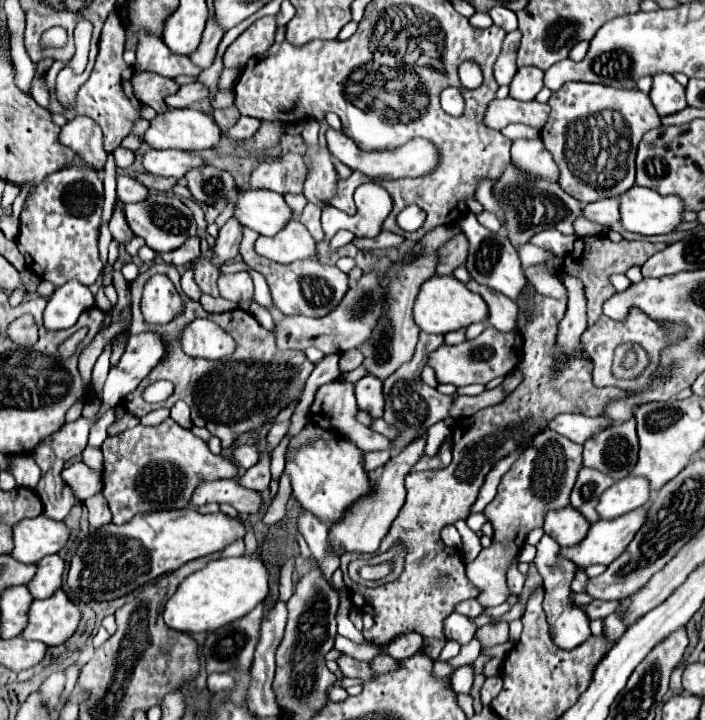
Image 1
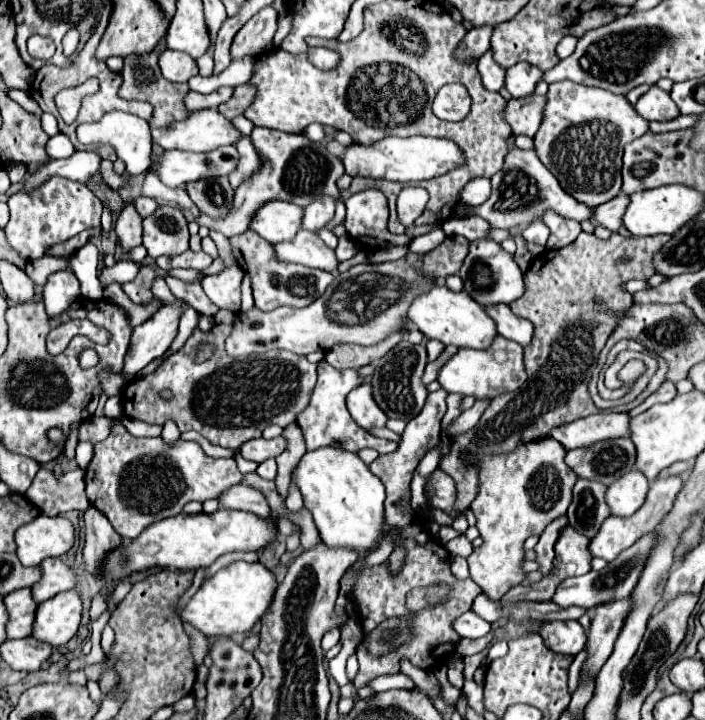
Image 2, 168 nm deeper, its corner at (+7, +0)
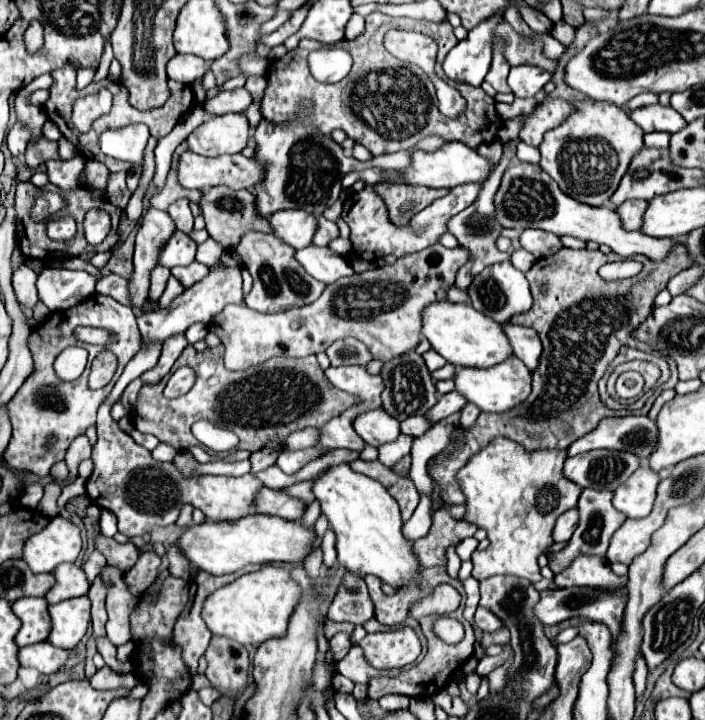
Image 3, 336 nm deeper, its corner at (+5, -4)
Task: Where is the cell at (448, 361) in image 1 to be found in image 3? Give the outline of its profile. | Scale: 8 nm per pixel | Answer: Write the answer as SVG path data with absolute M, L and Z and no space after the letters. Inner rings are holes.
M509 357L509 361L503 361L501 365L489 367L489 369L457 369L455 375L455 387L461 395L467 397L469 403L475 403L485 413L505 413L519 403L523 403L531 393L531 373L517 361L517 357Z

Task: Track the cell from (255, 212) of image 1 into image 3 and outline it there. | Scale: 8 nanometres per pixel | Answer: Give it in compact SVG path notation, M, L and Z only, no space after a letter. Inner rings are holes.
M287 209L281 213L273 213L269 217L269 223L273 227L273 235L283 239L293 249L307 247L317 231L315 215L303 209Z

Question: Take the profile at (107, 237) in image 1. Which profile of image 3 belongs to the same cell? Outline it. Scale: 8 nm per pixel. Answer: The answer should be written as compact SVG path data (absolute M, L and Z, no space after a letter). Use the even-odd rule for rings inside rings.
M101 351L93 363L91 363L91 375L89 375L89 387L99 389L105 387L117 369L117 357L113 357L111 351Z

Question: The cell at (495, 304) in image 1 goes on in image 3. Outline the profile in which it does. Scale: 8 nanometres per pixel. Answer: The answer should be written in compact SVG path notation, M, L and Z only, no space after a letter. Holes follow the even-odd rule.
M503 323L503 327L511 341L515 357L519 357L529 371L535 371L541 357L541 341L537 333L533 333L533 329L525 329L521 325L511 325L511 323Z

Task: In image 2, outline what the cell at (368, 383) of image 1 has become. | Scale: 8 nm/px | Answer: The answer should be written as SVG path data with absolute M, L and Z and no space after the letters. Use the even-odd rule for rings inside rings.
M365 381L359 387L355 387L349 397L347 397L347 409L351 413L351 417L363 427L363 429L371 429L371 427L383 427L387 421L387 415L375 405L373 395L371 395L371 383Z

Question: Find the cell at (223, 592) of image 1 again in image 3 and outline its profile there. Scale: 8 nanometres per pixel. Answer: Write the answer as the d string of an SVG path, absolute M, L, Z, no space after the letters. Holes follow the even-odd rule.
M263 565L257 573L239 577L237 581L211 593L203 605L203 619L213 635L235 639L241 645L259 647L267 639L283 637L287 633L289 617L301 601L301 585L289 571L275 565Z

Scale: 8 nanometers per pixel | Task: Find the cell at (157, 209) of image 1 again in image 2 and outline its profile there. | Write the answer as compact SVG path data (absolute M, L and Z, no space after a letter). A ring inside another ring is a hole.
M161 205L157 211L143 219L143 247L149 251L149 257L157 259L161 255L179 255L189 247L189 229L187 219L179 207Z

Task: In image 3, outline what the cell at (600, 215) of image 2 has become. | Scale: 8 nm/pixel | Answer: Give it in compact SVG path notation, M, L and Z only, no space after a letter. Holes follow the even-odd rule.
M625 201L617 207L617 213L623 221L623 227L629 231L637 231L643 225L643 213L647 211L647 201Z

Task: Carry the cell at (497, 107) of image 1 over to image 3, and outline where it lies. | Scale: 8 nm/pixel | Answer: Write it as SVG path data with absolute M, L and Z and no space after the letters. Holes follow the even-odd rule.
M545 97L543 103L531 115L525 117L525 125L519 133L519 139L525 141L527 145L539 147L545 131L559 127L573 111L575 111L575 107L569 105L569 101Z

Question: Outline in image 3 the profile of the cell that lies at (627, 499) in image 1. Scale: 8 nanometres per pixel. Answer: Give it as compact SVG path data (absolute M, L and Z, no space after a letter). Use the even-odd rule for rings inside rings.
M641 465L621 487L615 489L613 505L627 517L647 517L653 509L657 485L659 475L647 465Z

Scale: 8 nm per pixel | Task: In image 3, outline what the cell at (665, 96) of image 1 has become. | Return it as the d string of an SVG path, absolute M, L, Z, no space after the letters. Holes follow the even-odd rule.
M649 105L649 107L641 107L631 111L631 119L645 131L665 131L665 133L677 133L681 131L687 123L685 119L679 117L677 111L673 111L671 107L665 105Z

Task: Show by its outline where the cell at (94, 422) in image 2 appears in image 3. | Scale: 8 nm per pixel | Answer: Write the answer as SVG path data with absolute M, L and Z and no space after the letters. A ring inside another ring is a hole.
M81 435L81 437L77 437L77 439L69 445L67 455L65 455L65 463L67 463L67 467L69 467L69 479L71 479L71 481L77 477L77 467L79 467L79 463L85 461L85 459L89 459L89 457L91 457L91 443L89 443L89 439L87 439L85 435Z

